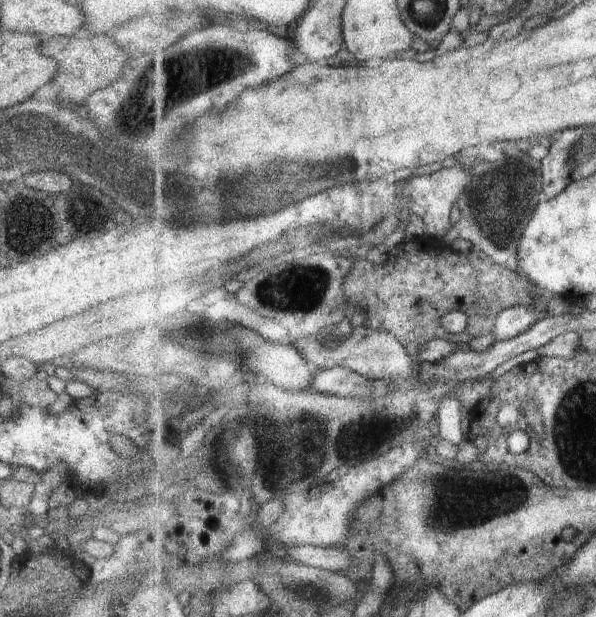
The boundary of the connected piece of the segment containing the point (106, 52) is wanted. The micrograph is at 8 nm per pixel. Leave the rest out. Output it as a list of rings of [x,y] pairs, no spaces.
[[[81,34],[70,35],[71,38],[49,38],[41,44],[39,52],[47,58],[52,58],[57,63],[57,72],[50,81],[55,86],[61,86],[59,96],[63,102],[83,102],[91,92],[97,88],[105,88],[115,82],[123,70],[129,55],[123,52],[115,42],[107,36],[87,36],[81,38]]]

